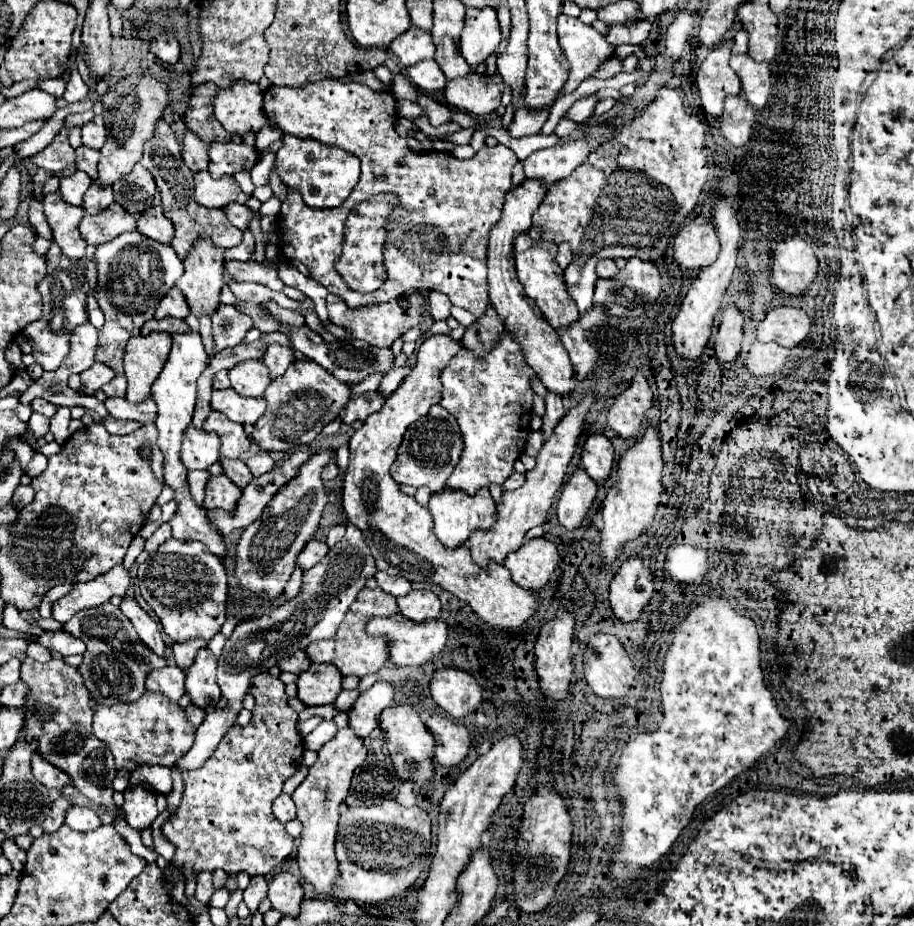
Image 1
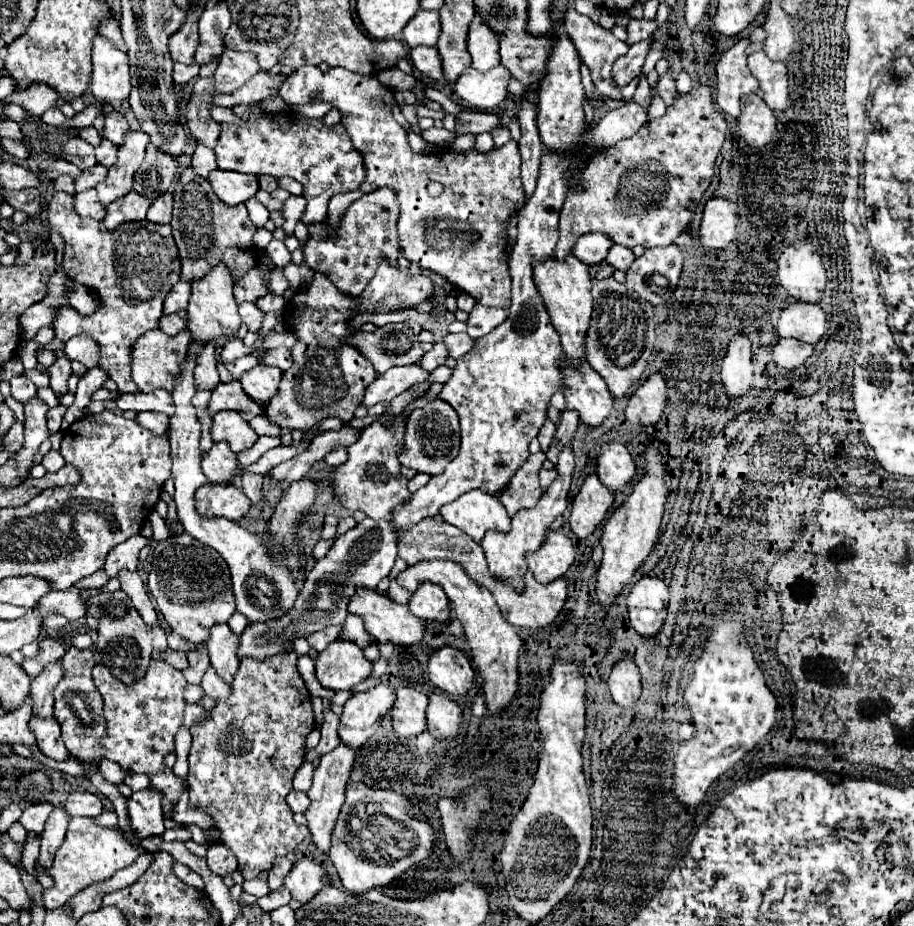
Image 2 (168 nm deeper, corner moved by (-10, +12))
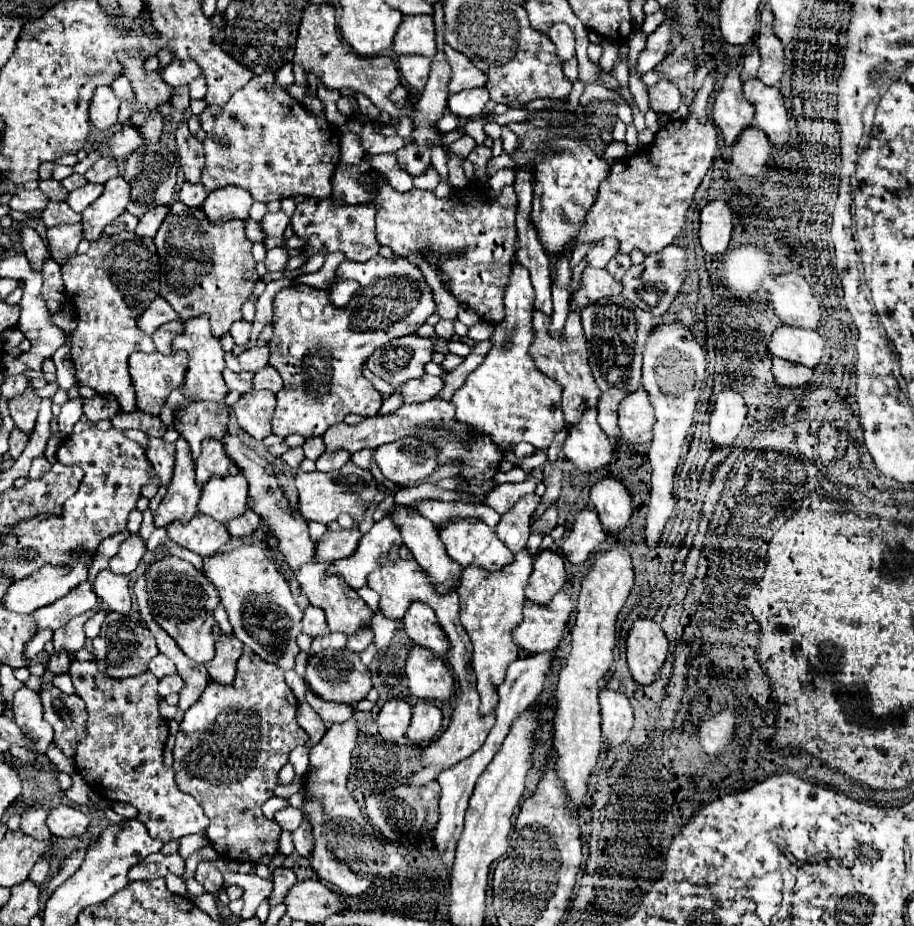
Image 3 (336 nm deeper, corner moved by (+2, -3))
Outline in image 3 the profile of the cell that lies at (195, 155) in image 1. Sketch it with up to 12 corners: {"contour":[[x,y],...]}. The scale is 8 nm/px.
{"contour":[[184,181],[178,199],[188,207],[202,207],[208,193],[202,183]]}

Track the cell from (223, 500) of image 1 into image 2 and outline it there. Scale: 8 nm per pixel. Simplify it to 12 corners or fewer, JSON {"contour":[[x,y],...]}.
{"contour":[[204,484],[196,490],[196,512],[238,522],[250,500],[236,486]]}

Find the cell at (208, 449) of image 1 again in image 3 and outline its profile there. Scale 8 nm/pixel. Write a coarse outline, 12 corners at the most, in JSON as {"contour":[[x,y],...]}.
{"contour":[[238,475],[210,477],[198,511],[222,523],[248,503]]}

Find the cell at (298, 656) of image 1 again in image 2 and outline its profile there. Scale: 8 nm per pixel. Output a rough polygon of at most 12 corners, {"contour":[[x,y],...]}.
{"contour":[[330,626],[308,636],[308,644],[320,652],[338,640],[342,626]]}

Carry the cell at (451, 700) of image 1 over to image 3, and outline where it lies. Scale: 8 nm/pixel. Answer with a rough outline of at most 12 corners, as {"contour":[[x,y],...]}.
{"contour":[[414,647],[406,661],[412,695],[446,701],[454,675],[432,651]]}

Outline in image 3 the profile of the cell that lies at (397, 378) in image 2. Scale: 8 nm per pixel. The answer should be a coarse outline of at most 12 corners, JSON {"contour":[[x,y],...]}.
{"contour":[[432,375],[408,379],[394,393],[404,403],[424,403],[442,389]]}

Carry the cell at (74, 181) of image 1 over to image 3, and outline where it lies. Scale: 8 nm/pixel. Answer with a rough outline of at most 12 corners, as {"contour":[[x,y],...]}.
{"contour":[[88,183],[70,191],[66,203],[82,213],[104,187]]}

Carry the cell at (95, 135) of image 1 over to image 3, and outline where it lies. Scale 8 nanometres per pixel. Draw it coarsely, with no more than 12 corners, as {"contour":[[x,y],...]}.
{"contour":[[122,127],[108,141],[114,159],[130,155],[142,139]]}

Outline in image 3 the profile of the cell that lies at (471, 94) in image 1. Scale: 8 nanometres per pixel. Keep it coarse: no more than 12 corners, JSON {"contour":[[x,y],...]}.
{"contour":[[486,87],[450,95],[448,109],[460,119],[484,113]]}

